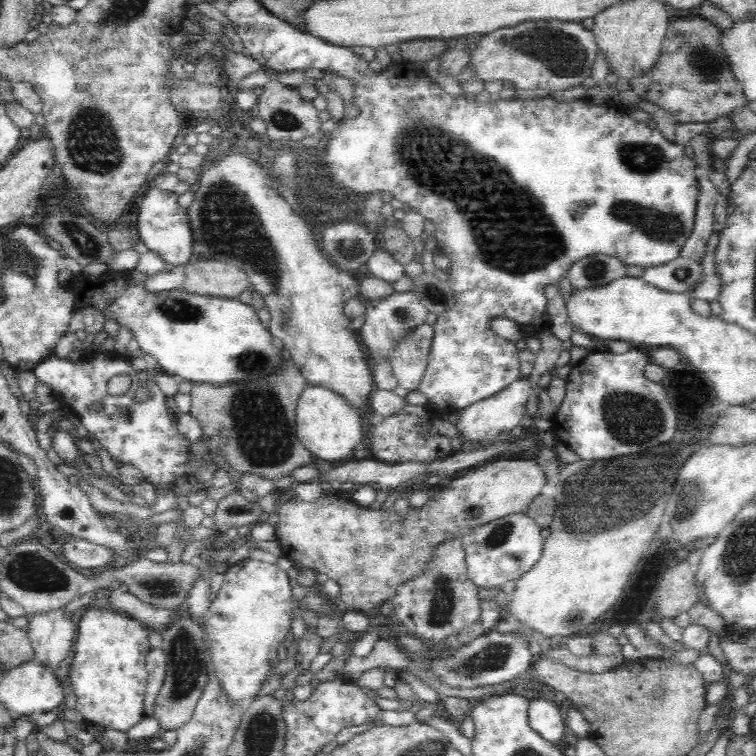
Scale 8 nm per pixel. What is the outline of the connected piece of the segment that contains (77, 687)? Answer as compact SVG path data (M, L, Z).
M87 608L78 621L77 630L76 649L66 684L78 699L75 710L88 725L128 733L146 718L145 658L152 648L148 637L154 630L129 615L102 608Z

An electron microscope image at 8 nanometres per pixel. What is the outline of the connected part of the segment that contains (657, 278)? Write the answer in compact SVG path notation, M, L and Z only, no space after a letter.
M679 256L666 265L648 268L642 274L647 284L670 292L687 292L703 276L702 262L687 256Z

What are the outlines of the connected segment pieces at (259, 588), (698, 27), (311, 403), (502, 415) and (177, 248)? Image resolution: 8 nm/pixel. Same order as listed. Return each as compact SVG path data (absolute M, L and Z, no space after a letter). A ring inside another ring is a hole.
M249 558L234 563L224 573L223 585L202 620L202 627L206 632L210 662L214 665L220 689L227 696L227 702L231 706L237 706L237 708L240 706L241 712L244 714L254 700L267 692L270 674L272 674L272 662L278 660L278 648L291 631L292 622L302 618L301 614L306 610L315 612L319 618L333 619L332 603L333 600L326 593L322 594L314 586L307 589L306 595L302 599L294 599L286 570L280 569L276 563Z
M700 16L670 19L659 59L648 74L629 82L631 88L636 94L640 94L644 101L651 102L673 114L679 123L712 122L718 116L748 107L743 88L734 79L728 67L728 61L722 53L722 47L718 41L718 30L713 22L702 19Z
M311 385L302 393L296 407L296 436L315 460L348 462L355 460L354 451L364 438L363 419L356 409L350 407L332 389Z
M529 376L520 377L500 392L489 396L487 399L475 402L472 406L462 410L458 422L455 424L466 440L495 441L498 434L509 432L520 424L520 420L525 416L528 399L532 395L536 396L531 379Z
M152 185L145 190L145 195L139 200L138 238L147 250L152 250L164 263L174 268L188 264L194 254L194 234L187 210L179 204L178 194L160 190Z

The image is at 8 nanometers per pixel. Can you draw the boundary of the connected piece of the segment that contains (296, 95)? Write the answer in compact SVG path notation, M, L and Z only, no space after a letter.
M268 81L263 86L263 93L258 96L259 117L263 120L266 128L264 142L299 142L304 138L310 138L314 134L322 131L321 123L318 117L318 110L314 107L311 100L300 96L299 90L280 83L280 81Z

